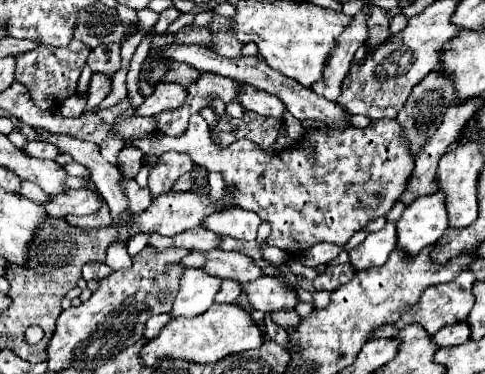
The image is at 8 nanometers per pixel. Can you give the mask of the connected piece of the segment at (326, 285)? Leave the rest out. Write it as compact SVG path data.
M344 263L344 265L336 265L336 267L328 267L324 273L320 273L316 279L314 279L314 289L316 291L332 291L332 289L338 289L338 285L342 283L348 283L352 281L354 277L354 267Z

